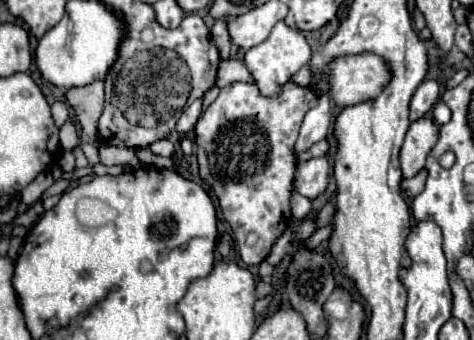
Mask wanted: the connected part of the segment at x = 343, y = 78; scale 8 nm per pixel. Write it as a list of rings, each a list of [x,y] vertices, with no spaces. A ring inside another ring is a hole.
[[[359,53],[359,55],[345,55],[337,57],[327,65],[327,75],[331,79],[331,89],[329,93],[333,95],[335,103],[341,107],[349,105],[359,105],[365,101],[373,101],[385,85],[391,81],[391,69],[383,57],[377,57],[375,53]]]

